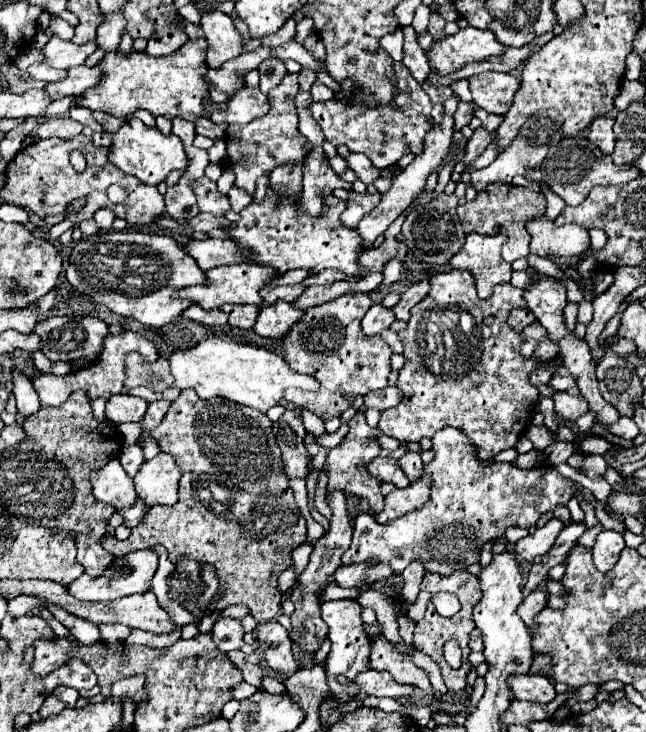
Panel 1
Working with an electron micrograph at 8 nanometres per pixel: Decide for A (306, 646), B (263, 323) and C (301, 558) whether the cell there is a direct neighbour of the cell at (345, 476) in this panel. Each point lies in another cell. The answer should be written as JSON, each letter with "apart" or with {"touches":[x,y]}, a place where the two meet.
{"A":{"touches":[338,490]},"B":"apart","C":"apart"}

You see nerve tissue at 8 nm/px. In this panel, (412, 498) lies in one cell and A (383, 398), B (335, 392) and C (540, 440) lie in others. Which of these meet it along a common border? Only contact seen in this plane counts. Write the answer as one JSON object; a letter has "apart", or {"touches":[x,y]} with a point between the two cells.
{"A":"apart","B":"apart","C":"apart"}

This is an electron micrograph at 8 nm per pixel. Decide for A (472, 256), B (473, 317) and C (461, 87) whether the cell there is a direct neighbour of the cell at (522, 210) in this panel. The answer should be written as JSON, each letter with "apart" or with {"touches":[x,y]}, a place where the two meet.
{"A":{"touches":[502,243]},"B":"apart","C":"apart"}

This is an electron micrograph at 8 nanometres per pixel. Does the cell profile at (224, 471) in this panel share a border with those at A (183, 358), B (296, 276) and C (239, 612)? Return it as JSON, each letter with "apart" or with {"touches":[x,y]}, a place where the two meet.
{"A":{"touches":[224,398]},"B":"apart","C":{"touches":[239,604]}}

